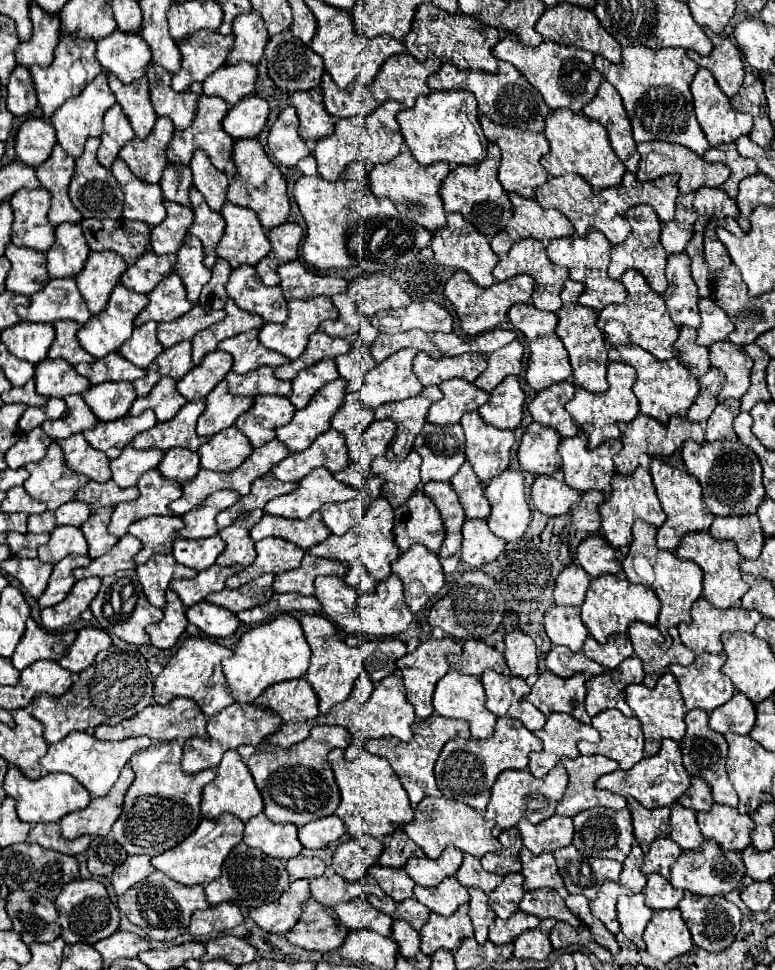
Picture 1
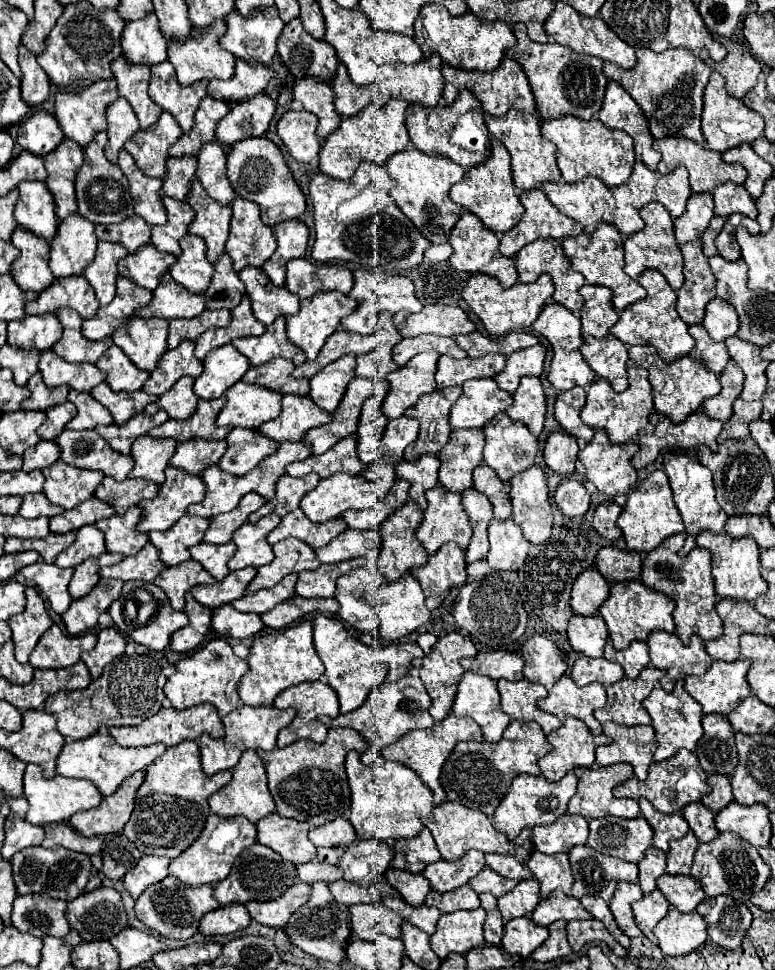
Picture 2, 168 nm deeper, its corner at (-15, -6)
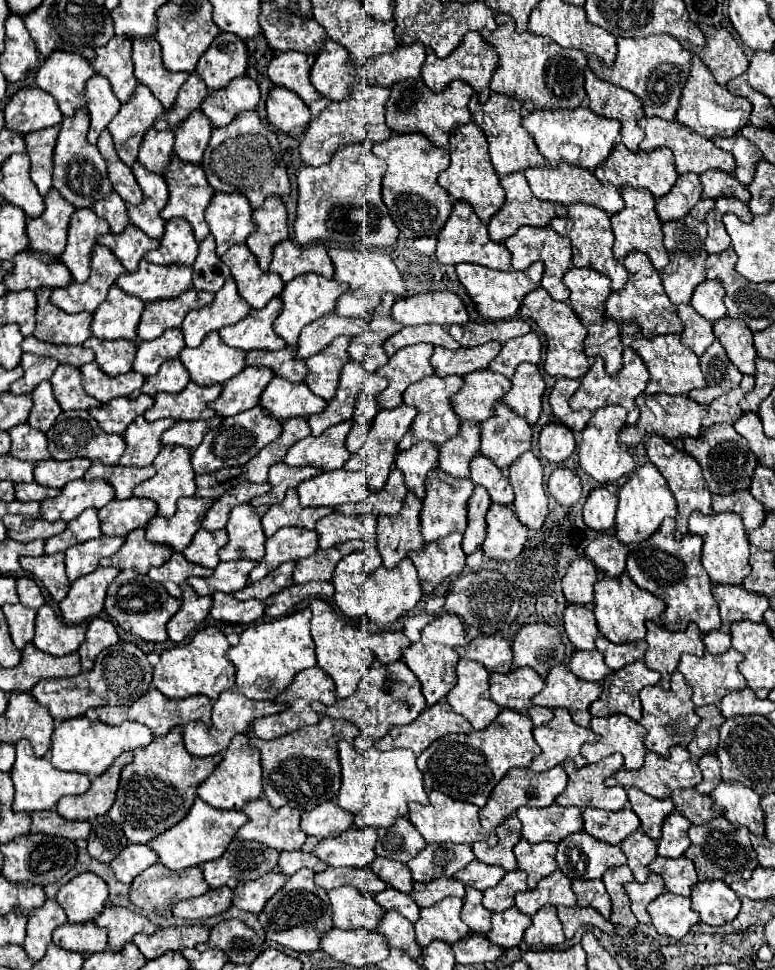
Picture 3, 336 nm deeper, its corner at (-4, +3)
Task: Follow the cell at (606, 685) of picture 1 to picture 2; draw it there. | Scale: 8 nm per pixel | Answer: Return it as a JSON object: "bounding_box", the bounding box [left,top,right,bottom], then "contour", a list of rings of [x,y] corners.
{"bounding_box":[595,666,663,726],"contour":[[[649,666],[647,670],[641,670],[641,674],[635,680],[621,680],[611,686],[607,686],[607,706],[595,712],[595,718],[603,722],[617,722],[623,726],[635,726],[635,724],[651,724],[651,716],[643,708],[645,696],[655,688],[655,684],[661,680],[663,672]]]}

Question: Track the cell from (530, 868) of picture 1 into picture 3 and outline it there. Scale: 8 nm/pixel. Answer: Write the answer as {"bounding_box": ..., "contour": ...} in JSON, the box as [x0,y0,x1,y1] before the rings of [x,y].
{"bounding_box":[514,839,558,889],"contour":[[[520,839],[520,843],[514,847],[514,855],[518,859],[518,869],[528,873],[528,889],[534,889],[540,879],[558,871],[554,843],[532,845],[526,839]]]}

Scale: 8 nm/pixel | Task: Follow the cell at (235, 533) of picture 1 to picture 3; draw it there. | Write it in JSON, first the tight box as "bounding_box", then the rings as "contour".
{"bounding_box":[220,505,268,561],"contour":[[[240,505],[230,513],[226,523],[228,531],[228,545],[220,549],[220,561],[234,561],[234,559],[252,559],[260,561],[264,557],[264,541],[266,535],[262,531],[262,517],[268,511],[268,505],[252,507]]]}

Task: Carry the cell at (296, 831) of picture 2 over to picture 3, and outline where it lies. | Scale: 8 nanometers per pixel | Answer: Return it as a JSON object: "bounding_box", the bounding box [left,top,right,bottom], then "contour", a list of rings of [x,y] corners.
{"bounding_box":[236,795,306,851],"contour":[[[264,795],[244,807],[248,823],[238,829],[236,837],[244,841],[258,841],[278,851],[296,851],[304,845],[306,835],[300,829],[298,809],[274,809]]]}

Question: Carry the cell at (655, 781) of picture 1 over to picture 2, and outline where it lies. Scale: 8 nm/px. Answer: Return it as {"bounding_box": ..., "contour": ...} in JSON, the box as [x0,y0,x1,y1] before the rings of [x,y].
{"bounding_box":[613,750,709,814],"contour":[[[681,750],[679,754],[675,754],[671,760],[663,760],[663,762],[653,762],[649,768],[649,776],[645,780],[637,780],[637,778],[629,778],[627,782],[619,784],[613,794],[617,798],[647,798],[659,812],[663,814],[673,814],[673,812],[681,812],[683,806],[687,806],[689,802],[701,800],[703,792],[709,792],[707,788],[707,774],[705,770],[699,766],[699,760],[693,752],[689,750]]]}

